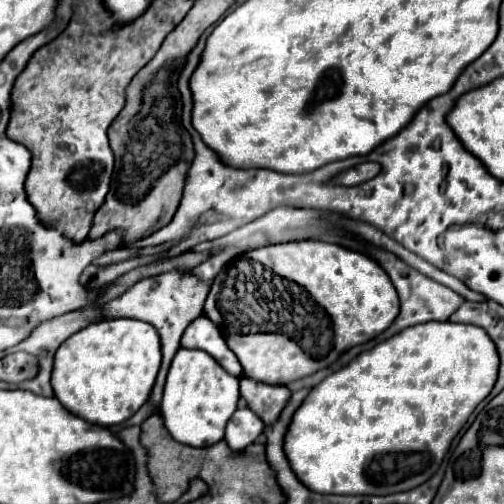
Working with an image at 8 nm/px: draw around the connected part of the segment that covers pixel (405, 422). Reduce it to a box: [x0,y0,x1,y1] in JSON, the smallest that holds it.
[284,322,498,494]

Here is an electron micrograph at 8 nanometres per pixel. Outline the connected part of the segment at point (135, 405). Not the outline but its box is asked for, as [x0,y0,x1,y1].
[52,318,160,426]

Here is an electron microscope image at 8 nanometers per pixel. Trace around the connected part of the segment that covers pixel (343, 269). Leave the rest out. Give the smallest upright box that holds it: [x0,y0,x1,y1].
[204,240,398,384]

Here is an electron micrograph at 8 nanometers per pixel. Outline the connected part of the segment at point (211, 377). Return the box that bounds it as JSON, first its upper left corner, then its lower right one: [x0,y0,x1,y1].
[160,348,240,446]

